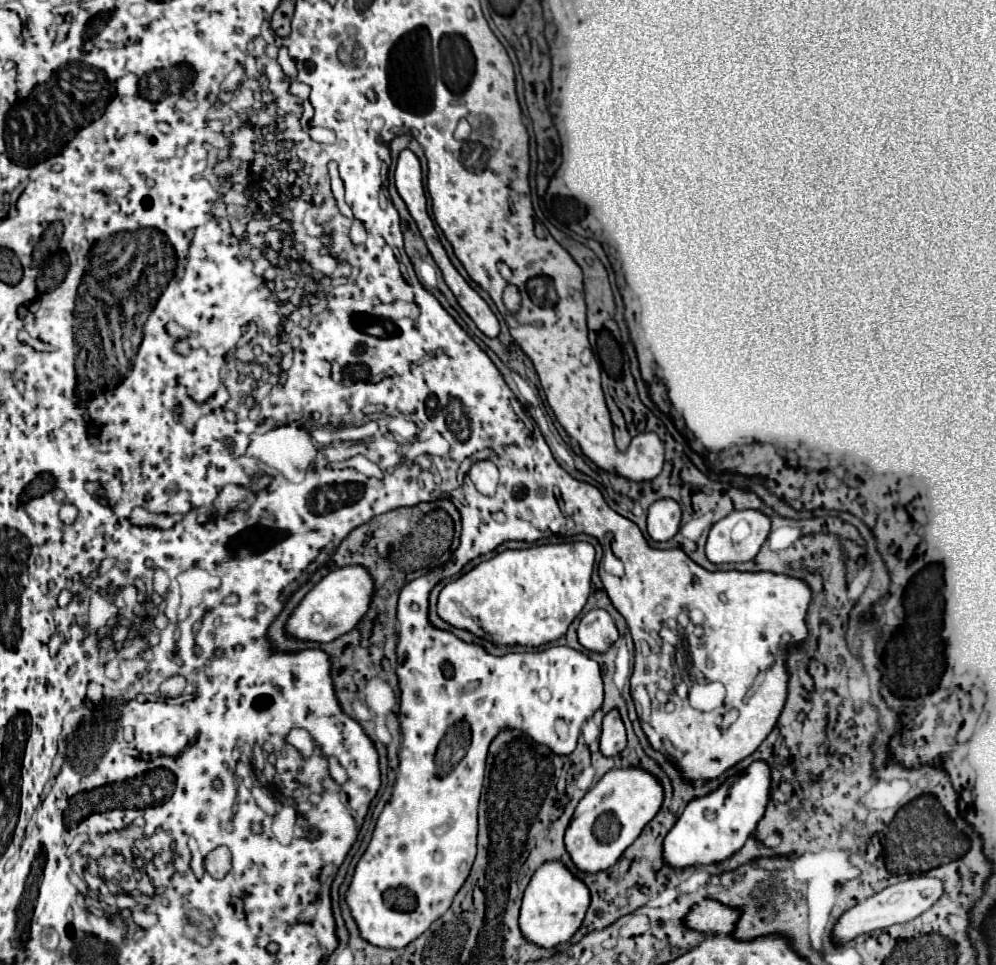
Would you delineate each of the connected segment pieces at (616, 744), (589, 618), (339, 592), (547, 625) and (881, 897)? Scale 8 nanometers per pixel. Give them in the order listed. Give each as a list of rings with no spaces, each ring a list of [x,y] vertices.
[[[609,711],[603,717],[603,727],[601,727],[601,737],[599,737],[599,751],[605,757],[615,757],[619,755],[627,745],[627,733],[621,721],[619,711]]]
[[[591,609],[577,627],[577,639],[585,649],[603,653],[619,639],[619,631],[605,609]]]
[[[341,567],[325,575],[295,607],[285,623],[285,633],[299,641],[327,643],[345,633],[349,633],[369,609],[369,599],[373,595],[373,583],[365,567]]]
[[[557,543],[557,545],[537,545],[519,551],[503,551],[489,561],[479,563],[469,573],[447,583],[437,597],[437,615],[455,629],[467,629],[475,637],[487,639],[497,647],[503,645],[523,645],[541,647],[557,641],[565,635],[567,627],[581,613],[589,591],[591,573],[595,563],[595,549],[589,543]]]
[[[911,877],[905,883],[891,885],[883,891],[875,893],[873,897],[865,899],[863,903],[851,907],[849,911],[845,911],[833,927],[833,943],[837,947],[843,947],[859,935],[869,935],[873,931],[879,931],[879,929],[885,929],[885,927],[891,927],[897,923],[907,923],[907,921],[915,919],[917,915],[921,915],[923,911],[927,911],[939,897],[941,897],[941,881],[939,879]]]

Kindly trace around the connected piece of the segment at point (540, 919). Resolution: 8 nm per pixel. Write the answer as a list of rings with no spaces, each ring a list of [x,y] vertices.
[[[545,863],[531,877],[519,911],[519,929],[521,935],[543,949],[553,949],[561,943],[567,943],[571,935],[581,927],[585,911],[589,907],[589,889],[575,879],[561,863]]]

